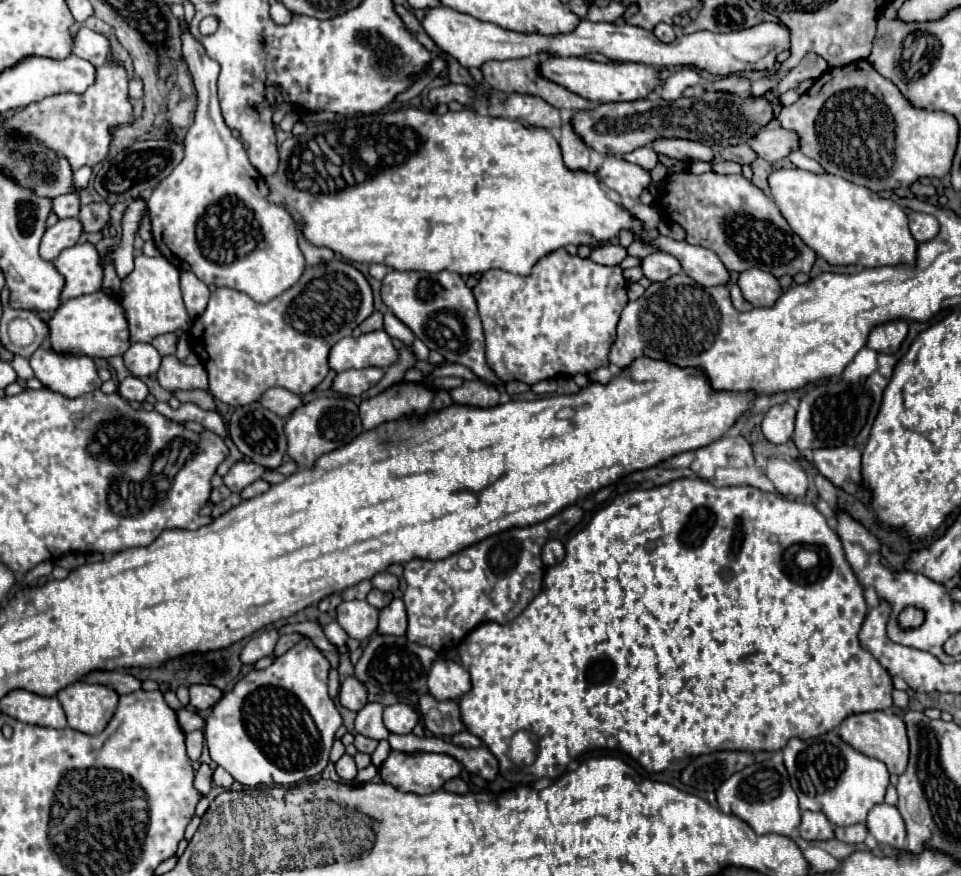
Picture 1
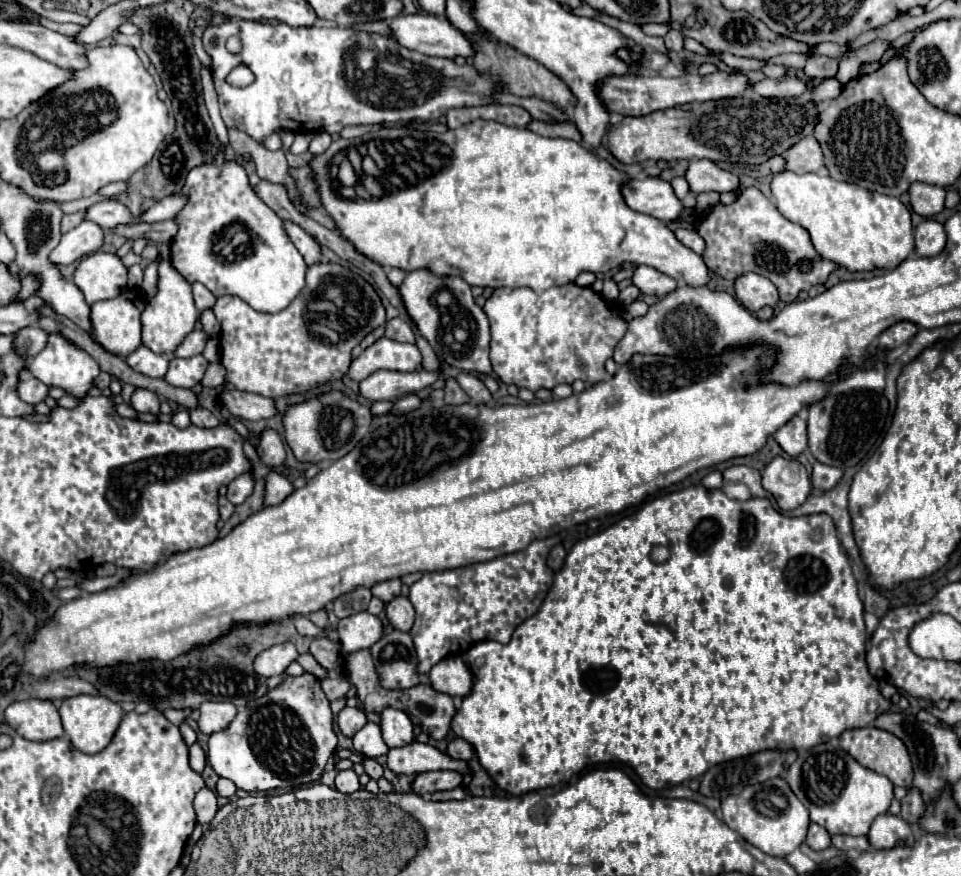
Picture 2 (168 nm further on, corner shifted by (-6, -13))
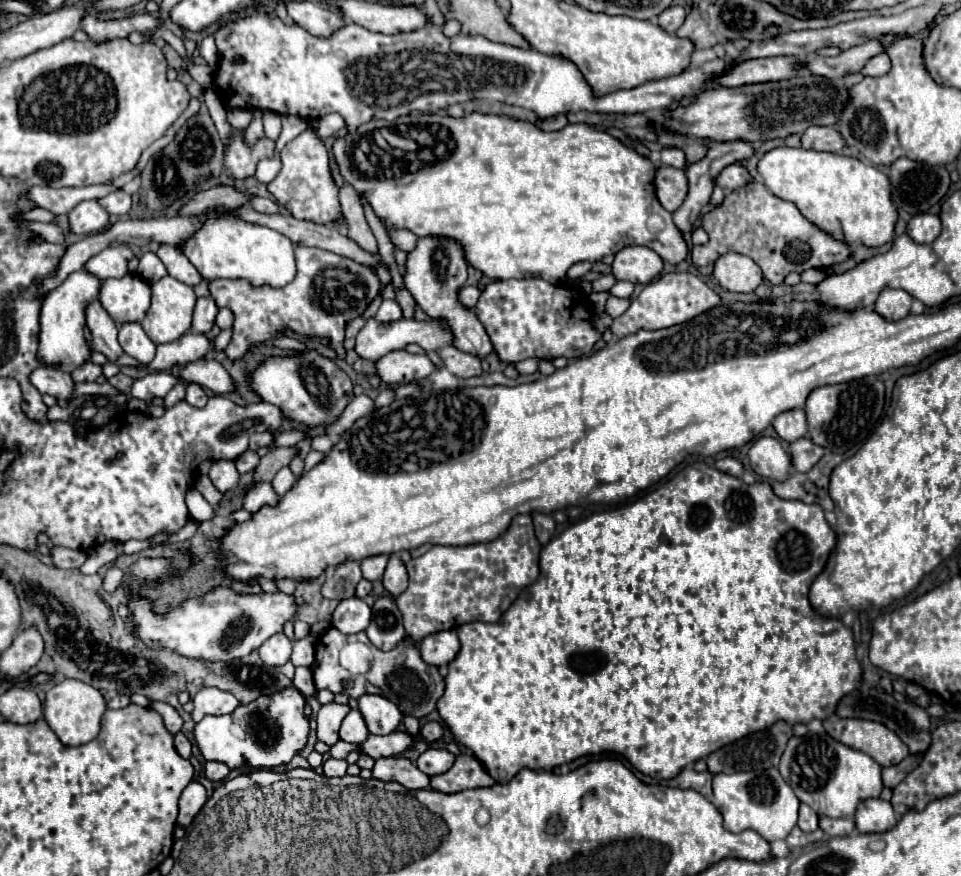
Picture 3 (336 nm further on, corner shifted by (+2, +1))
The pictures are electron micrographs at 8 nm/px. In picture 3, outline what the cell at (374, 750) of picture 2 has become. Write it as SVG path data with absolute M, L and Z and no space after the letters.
M351 708L351 712L345 716L345 720L341 722L339 728L339 738L343 742L351 742L351 744L361 744L365 738L369 736L367 726L363 724L363 716L357 708Z

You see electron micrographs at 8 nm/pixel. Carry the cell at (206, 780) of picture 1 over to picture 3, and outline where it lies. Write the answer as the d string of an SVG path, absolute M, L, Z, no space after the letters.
M189 782L187 788L183 790L179 798L179 816L177 816L177 826L185 828L193 822L197 812L203 808L207 802L207 792L199 782Z

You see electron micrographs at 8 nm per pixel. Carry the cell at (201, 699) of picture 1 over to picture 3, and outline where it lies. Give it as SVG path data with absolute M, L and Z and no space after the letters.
M203 688L197 692L197 696L193 698L193 712L191 718L193 720L201 720L207 714L231 714L237 706L241 706L241 702L231 696L229 692L223 692L219 688Z

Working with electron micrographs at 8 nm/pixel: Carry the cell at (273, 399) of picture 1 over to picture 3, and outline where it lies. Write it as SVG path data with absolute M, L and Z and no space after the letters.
M207 358L181 366L181 378L185 382L197 382L203 388L213 390L215 394L225 394L233 390L231 376L227 374L227 370L219 362Z

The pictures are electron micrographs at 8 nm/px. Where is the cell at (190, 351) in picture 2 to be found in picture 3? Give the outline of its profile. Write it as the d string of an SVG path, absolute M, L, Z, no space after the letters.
M199 298L197 300L197 306L195 306L195 314L193 314L193 326L191 330L193 332L209 332L215 324L215 316L217 316L219 308L217 304L213 302L213 298Z

